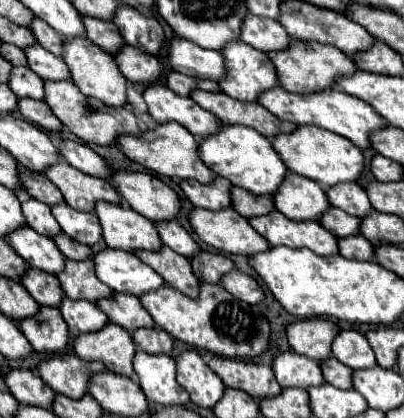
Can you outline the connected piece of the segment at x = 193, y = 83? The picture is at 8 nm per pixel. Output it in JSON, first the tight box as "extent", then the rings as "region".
{"extent":[167,71,221,97],"region":[[[177,71],[167,75],[167,87],[173,89],[181,97],[189,97],[191,91],[195,91],[195,89],[203,89],[203,91],[211,91],[211,93],[221,93],[219,83],[215,83],[215,81],[201,81],[197,77],[189,77],[189,75],[183,75],[183,73],[177,73]]]}

